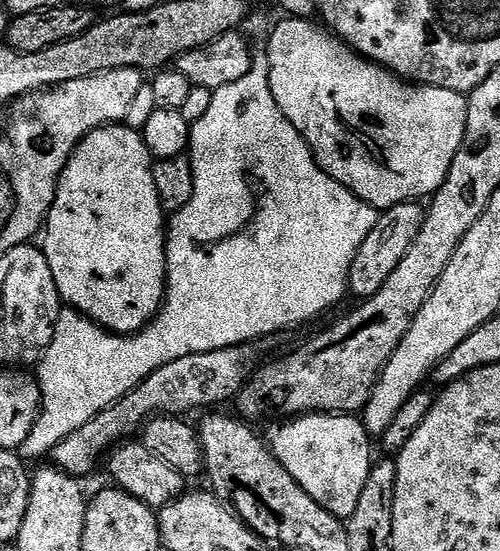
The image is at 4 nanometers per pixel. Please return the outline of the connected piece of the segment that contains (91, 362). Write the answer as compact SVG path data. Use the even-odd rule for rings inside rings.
M263 51L256 52L251 62L249 75L245 75L245 79L237 79L237 83L229 83L225 87L214 90L213 103L209 103L209 111L205 111L205 115L201 115L201 119L197 119L197 123L191 128L189 156L195 183L193 199L181 211L174 213L166 226L167 296L154 321L150 321L139 333L120 335L110 333L108 329L95 321L90 321L85 314L78 313L76 309L67 307L60 312L57 327L53 331L53 343L49 343L42 361L37 366L37 380L43 396L43 407L29 439L25 439L25 443L21 443L21 447L17 450L24 461L34 463L38 457L46 458L53 447L57 447L57 443L65 439L65 435L73 435L77 427L85 427L85 423L89 423L93 415L120 401L124 395L134 391L142 381L149 379L153 371L173 363L173 359L185 359L185 355L201 355L205 351L217 351L234 345L258 342L258 337L271 337L282 329L291 329L294 325L303 325L306 321L321 316L326 309L333 308L343 296L345 298L348 296L347 276L353 267L353 259L361 243L365 243L369 231L373 231L373 227L379 222L379 213L369 203L365 203L357 195L350 193L344 185L333 180L315 162L315 156L311 154L310 147L297 131L297 127L293 127L293 123L285 119L281 107L277 107L277 99L273 99L273 91L269 87L268 79L267 54Z

